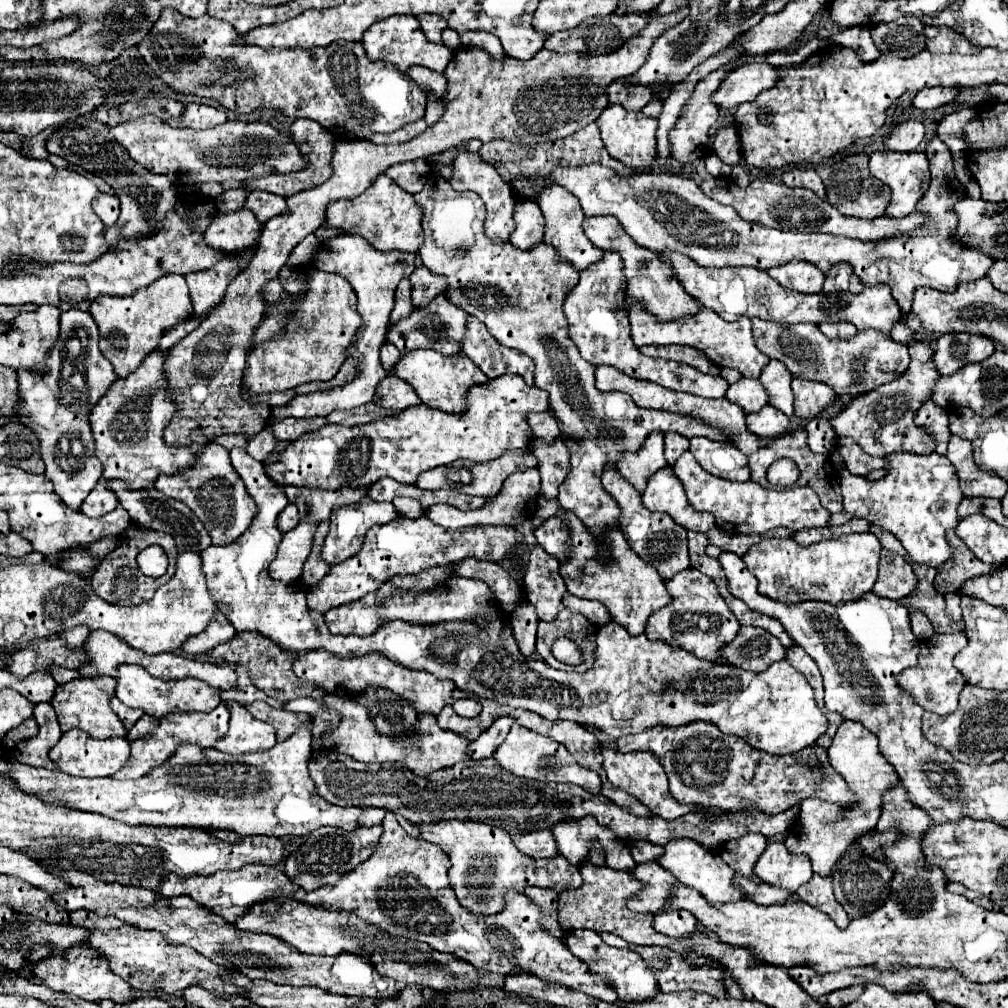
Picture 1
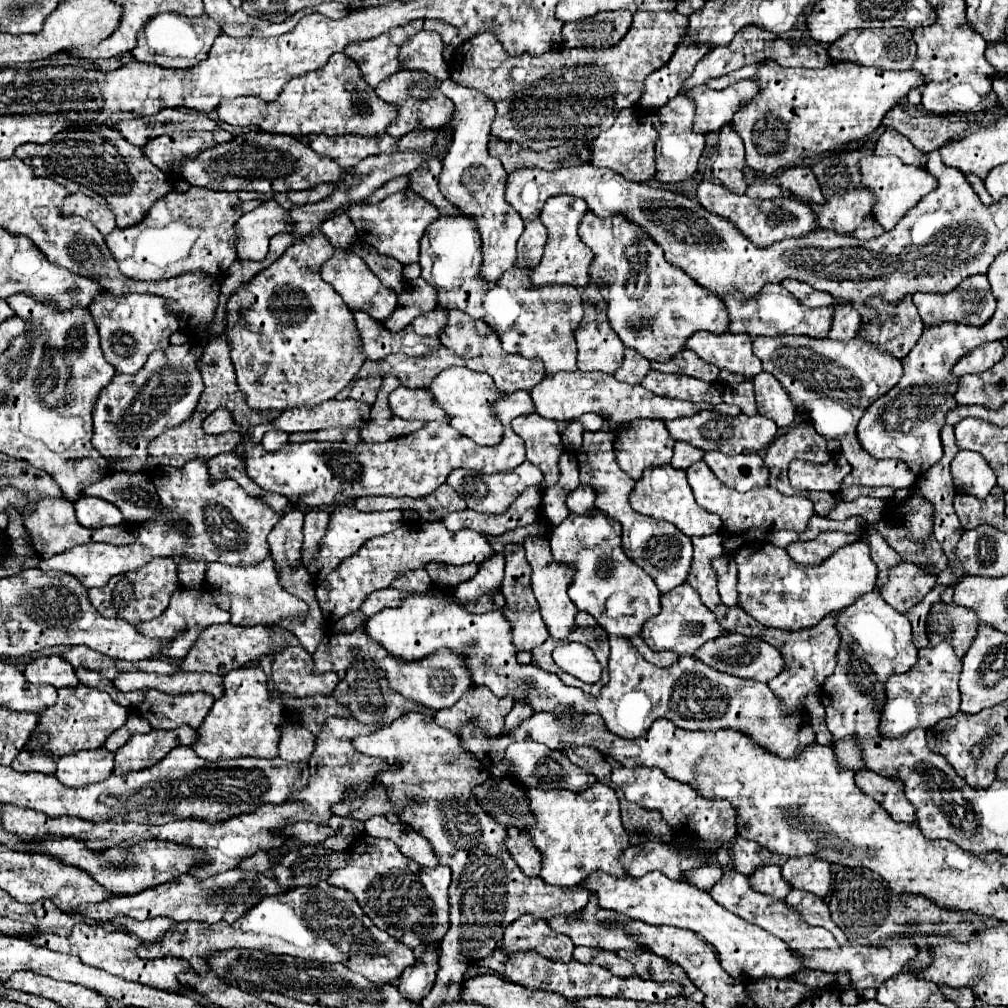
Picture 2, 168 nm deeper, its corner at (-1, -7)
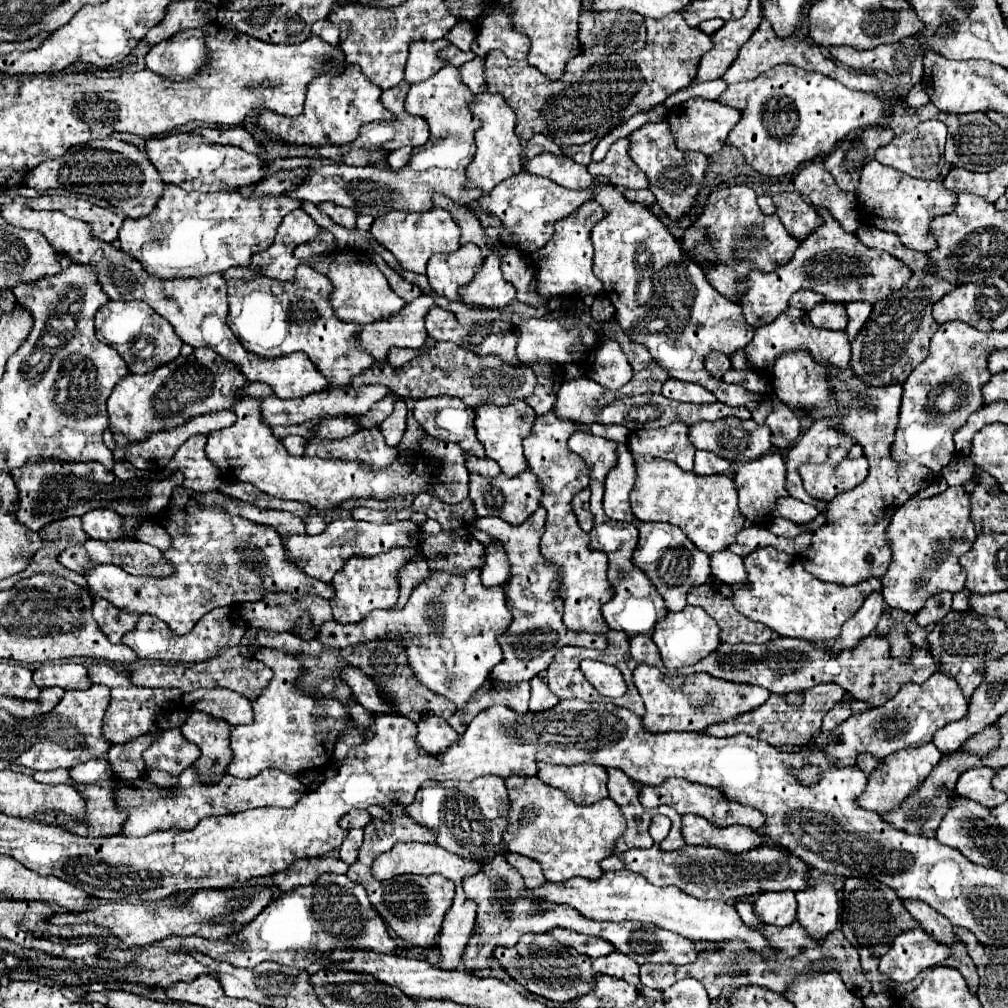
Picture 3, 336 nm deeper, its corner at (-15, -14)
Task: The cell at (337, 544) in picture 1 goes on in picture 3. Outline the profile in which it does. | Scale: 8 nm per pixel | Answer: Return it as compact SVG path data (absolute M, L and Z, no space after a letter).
M346 518L346 520L330 522L326 526L326 530L322 534L316 534L316 536L294 534L288 538L282 538L282 546L286 550L284 558L288 562L298 566L306 576L330 584L334 574L338 570L342 570L342 566L352 556L372 558L372 556L388 552L392 548L416 546L418 540L420 540L420 532L412 520L402 520L402 522L392 522L392 524L372 524L372 522L358 522L354 518Z

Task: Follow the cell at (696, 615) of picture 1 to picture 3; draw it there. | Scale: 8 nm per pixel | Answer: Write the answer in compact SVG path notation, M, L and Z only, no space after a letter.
M686 606L682 612L668 612L666 618L654 628L652 638L660 650L662 662L666 668L682 668L682 666L692 665L702 660L712 650L716 650L716 646L720 644L716 622L712 622L712 618L704 614L704 610L694 608L694 606Z

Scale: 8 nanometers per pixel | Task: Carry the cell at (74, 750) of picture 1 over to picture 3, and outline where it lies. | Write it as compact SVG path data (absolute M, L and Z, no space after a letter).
M92 760L92 762L84 762L80 766L74 766L70 770L70 778L74 782L82 782L82 784L92 784L92 782L100 782L100 780L110 780L114 774L112 774L112 768L110 768L110 762L108 760Z

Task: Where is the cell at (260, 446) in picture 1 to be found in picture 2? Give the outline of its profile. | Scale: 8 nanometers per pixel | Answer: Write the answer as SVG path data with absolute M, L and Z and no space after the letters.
M268 431L262 439L262 447L266 447L266 451L278 451L286 445L288 441L288 433L282 433L282 431Z

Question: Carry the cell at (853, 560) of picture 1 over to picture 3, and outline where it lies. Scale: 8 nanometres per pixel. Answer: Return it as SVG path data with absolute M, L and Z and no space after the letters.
M760 548L754 550L752 554L748 554L744 558L744 566L748 572L748 578L744 584L732 584L732 602L736 606L736 610L740 614L744 614L746 618L754 620L754 622L762 622L766 624L770 630L774 630L778 636L788 636L788 638L800 638L800 640L810 640L810 642L832 642L834 638L840 636L840 628L846 620L850 620L856 610L862 606L864 598L874 592L874 590L882 590L880 580L870 578L868 582L860 582L856 586L840 586L840 584L830 584L830 582L822 582L818 578L814 578L812 574L808 574L800 562L784 552L778 552L776 548Z

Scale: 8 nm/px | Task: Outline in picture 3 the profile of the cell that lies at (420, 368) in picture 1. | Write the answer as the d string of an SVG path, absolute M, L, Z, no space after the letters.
M514 402L504 410L500 410L500 406L476 408L476 430L478 430L480 442L486 448L486 456L496 460L502 474L506 474L508 478L514 478L528 468L528 462L522 452L522 440L532 434L534 420L536 420L536 414L526 402Z

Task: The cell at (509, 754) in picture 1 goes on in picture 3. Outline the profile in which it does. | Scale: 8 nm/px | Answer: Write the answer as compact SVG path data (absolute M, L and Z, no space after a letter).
M540 762L538 778L552 788L562 790L572 802L580 806L594 804L606 794L606 768L598 764L574 764L574 766L552 766Z

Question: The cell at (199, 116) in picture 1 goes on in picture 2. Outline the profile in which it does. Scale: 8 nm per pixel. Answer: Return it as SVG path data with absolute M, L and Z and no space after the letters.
M224 129L170 133L150 139L150 143L146 143L144 147L144 153L158 169L168 175L168 179L178 179L178 167L174 167L172 163L178 163L178 159L182 159L184 155L198 155L198 151L212 147L212 143L224 143L232 137L234 135Z

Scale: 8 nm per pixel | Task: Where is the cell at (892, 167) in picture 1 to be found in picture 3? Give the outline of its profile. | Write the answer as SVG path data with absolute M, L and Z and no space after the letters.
M870 160L860 172L860 184L856 188L858 204L860 204L860 220L866 226L874 226L886 232L892 232L900 238L900 242L916 252L928 254L936 248L936 238L930 232L930 222L938 216L950 214L956 206L958 196L950 190L944 190L940 180L918 180L906 176L900 170L884 166L876 160Z

